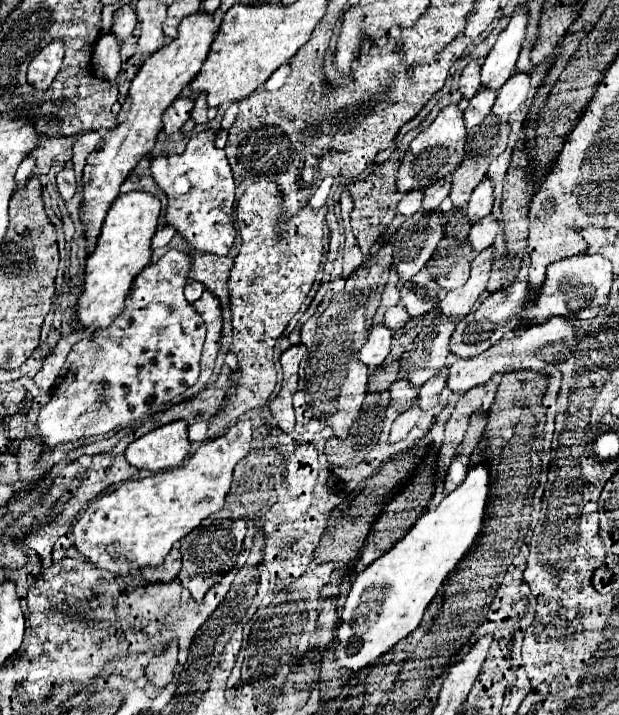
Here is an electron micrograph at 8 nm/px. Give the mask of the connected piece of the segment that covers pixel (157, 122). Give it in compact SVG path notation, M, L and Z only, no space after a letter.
M197 12L193 16L187 16L181 22L179 36L165 48L151 54L145 60L145 64L139 68L137 76L131 82L127 102L123 104L117 116L117 122L119 122L117 128L105 132L97 148L89 154L85 170L83 170L83 202L81 202L81 224L87 238L87 256L93 254L97 246L97 238L101 234L105 214L111 202L119 196L121 184L125 182L129 172L137 166L137 162L153 150L159 132L163 130L163 122L161 122L163 110L199 74L209 54L211 42L215 38L213 30L215 30L215 22L211 14Z

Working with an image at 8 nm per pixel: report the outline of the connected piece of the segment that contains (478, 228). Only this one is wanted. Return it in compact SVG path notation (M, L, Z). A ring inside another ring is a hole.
M493 214L485 216L483 220L479 220L477 224L471 226L471 232L469 232L469 240L473 244L473 250L475 252L481 252L485 248L489 248L497 236L497 218Z

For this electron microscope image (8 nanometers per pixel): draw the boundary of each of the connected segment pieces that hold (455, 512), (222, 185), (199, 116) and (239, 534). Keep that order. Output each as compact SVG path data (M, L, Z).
M479 464L469 470L465 482L435 510L425 512L403 540L357 574L335 636L335 662L339 670L365 670L421 624L427 604L477 540L485 522L487 498L489 468Z
M203 130L197 136L193 136L181 156L155 156L151 158L151 174L157 182L157 186L167 194L169 206L167 206L167 224L177 228L177 232L199 252L207 254L229 254L237 228L233 218L233 200L235 200L235 182L231 174L231 166L227 162L227 156L223 150L215 148L215 132Z
M199 94L197 96L197 100L195 100L195 106L193 106L193 112L191 112L191 116L193 116L193 120L197 122L197 124L205 124L205 122L209 122L209 118L207 118L207 100L205 100L205 96L203 94Z
M233 520L231 524L235 524L235 526L231 528L229 536L235 536L235 540L233 540L233 542L235 542L237 546L241 546L241 544L243 544L243 538L245 538L245 534L247 534L247 524L245 524L243 520L239 520L239 522L235 522L235 520Z

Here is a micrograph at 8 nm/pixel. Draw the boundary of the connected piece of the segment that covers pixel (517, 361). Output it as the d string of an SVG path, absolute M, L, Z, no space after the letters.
M551 318L549 322L529 326L519 336L513 336L509 340L503 338L493 348L485 350L481 356L457 360L449 368L447 388L451 388L453 392L467 392L479 384L489 382L491 376L497 372L503 374L503 372L511 372L511 370L541 370L549 364L561 364L563 360L567 360L571 356L573 346L575 346L575 334L573 334L571 322L565 318Z

